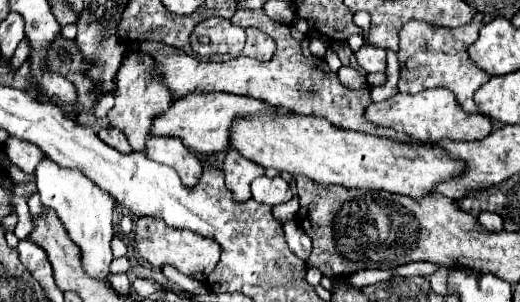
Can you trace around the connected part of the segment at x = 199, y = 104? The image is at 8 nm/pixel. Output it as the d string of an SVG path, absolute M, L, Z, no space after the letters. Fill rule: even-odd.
M207 92L207 94L187 94L171 104L171 108L155 118L151 126L151 136L175 136L181 138L183 144L199 154L215 154L227 150L231 124L237 116L249 114L269 114L267 110L275 110L273 106L259 102L255 98L227 94L227 92Z

